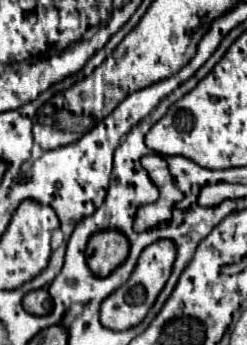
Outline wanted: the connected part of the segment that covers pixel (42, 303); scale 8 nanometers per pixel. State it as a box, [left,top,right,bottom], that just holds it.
[24,288,52,316]

